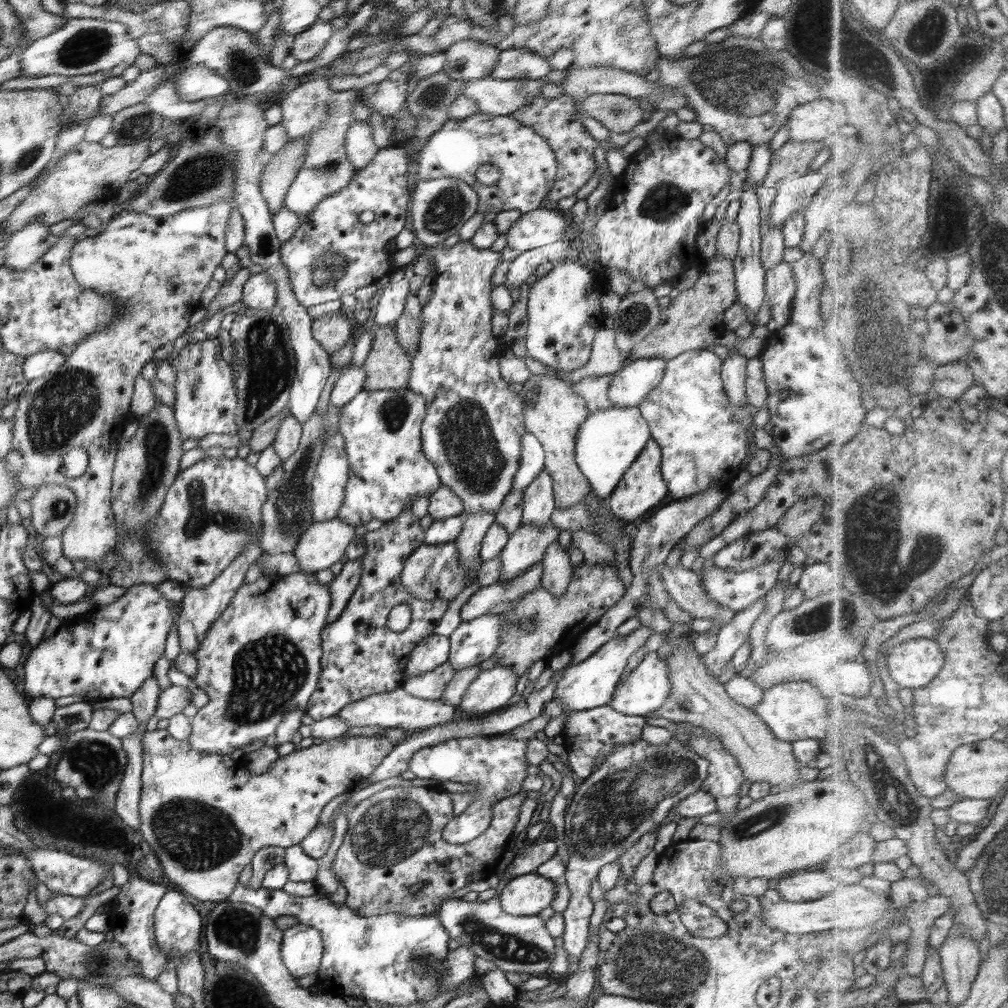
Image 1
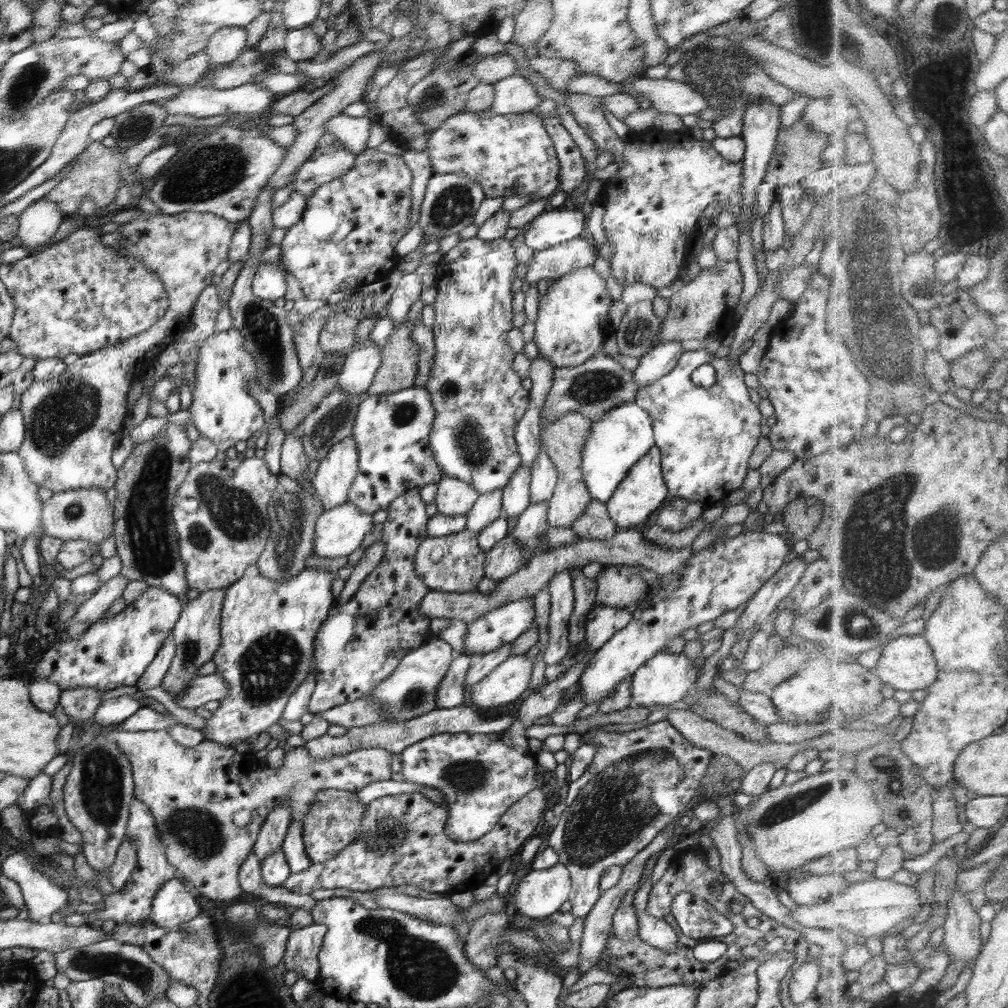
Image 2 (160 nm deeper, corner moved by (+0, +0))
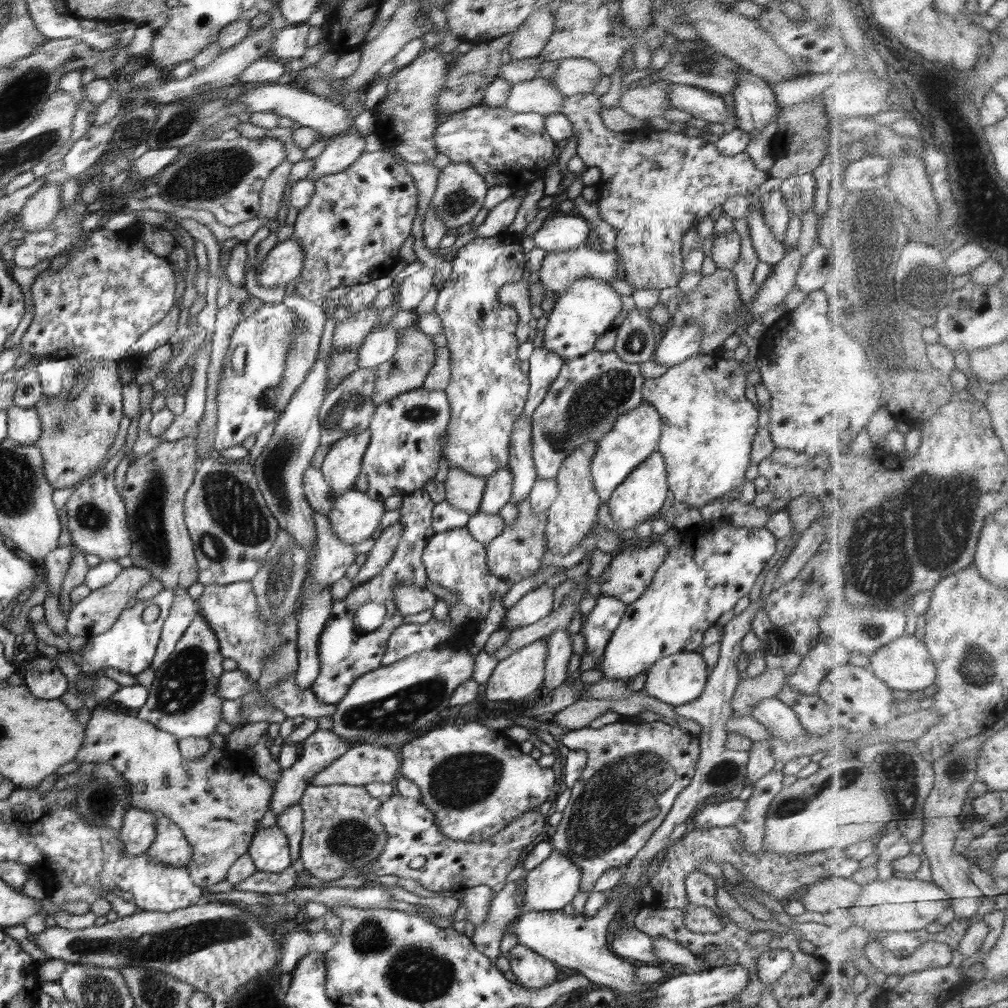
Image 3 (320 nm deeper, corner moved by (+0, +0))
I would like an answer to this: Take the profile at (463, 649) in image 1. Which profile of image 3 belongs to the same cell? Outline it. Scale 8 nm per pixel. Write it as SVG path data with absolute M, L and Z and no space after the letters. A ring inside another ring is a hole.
M545 584L528 592L509 610L506 610L504 620L499 629L512 632L513 628L528 626L548 616L554 608L554 588Z

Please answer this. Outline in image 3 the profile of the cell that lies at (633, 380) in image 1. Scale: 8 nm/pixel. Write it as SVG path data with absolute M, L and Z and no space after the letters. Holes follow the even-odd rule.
M669 325L653 352L654 361L668 367L680 364L699 353L703 328L700 325Z

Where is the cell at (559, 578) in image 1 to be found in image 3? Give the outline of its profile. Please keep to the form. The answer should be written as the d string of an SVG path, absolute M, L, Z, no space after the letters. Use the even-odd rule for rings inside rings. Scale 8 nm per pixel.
M555 630L549 637L548 656L546 657L545 679L546 688L558 688L568 678L568 661L573 654L573 646L568 631Z

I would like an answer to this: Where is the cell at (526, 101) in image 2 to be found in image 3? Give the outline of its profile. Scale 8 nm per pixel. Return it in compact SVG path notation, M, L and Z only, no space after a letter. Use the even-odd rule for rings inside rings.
M536 77L512 84L504 107L512 112L535 113L546 117L560 113L565 99L552 80Z

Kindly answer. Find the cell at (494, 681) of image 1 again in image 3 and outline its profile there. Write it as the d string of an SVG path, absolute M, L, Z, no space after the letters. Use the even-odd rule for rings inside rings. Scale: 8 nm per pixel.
M540 639L504 657L485 684L485 698L515 701L536 692L545 679L548 647Z

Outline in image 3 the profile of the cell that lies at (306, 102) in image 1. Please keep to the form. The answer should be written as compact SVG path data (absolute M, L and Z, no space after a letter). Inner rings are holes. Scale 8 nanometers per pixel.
M352 127L346 134L338 134L328 139L324 151L314 158L313 171L306 179L315 181L321 176L342 172L345 168L352 166L354 161L364 152L366 148L365 138Z

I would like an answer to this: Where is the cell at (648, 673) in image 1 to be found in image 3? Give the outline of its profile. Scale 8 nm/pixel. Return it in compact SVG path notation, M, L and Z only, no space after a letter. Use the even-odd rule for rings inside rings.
M675 652L657 660L648 670L648 678L643 689L646 695L653 696L666 704L678 706L696 700L705 689L709 670L700 653Z

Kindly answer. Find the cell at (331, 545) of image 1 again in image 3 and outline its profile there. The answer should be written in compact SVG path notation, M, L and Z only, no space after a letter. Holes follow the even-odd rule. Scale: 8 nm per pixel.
M354 487L337 496L327 518L332 534L340 542L354 546L372 538L384 514L384 502L372 500Z

